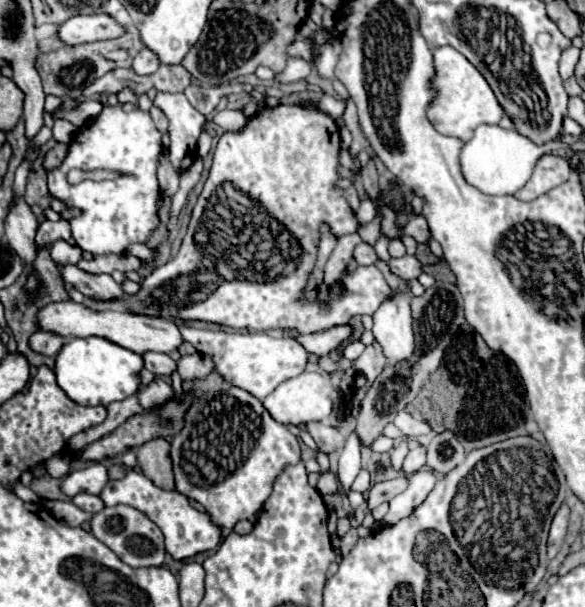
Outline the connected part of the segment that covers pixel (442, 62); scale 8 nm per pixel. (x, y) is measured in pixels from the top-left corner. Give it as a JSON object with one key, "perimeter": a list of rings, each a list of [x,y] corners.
{"perimeter":[[[439,47],[433,53],[433,61],[435,61],[435,71],[437,71],[437,75],[435,75],[435,89],[439,93],[437,93],[437,101],[433,101],[433,105],[429,107],[429,119],[433,121],[433,125],[435,125],[435,129],[439,133],[457,137],[461,141],[469,141],[473,137],[473,131],[477,129],[477,125],[481,125],[481,123],[499,123],[501,121],[505,111],[503,111],[501,103],[497,101],[493,89],[485,81],[485,77],[459,51],[455,51],[453,47]]]}

